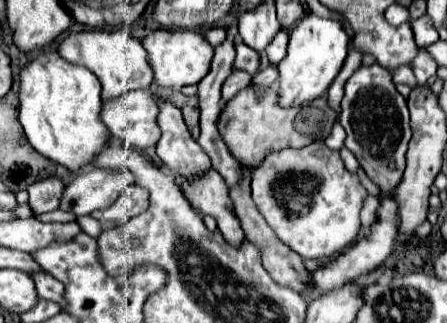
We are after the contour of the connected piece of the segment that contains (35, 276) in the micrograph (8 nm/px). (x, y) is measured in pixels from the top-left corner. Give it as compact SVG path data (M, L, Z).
M35 271L31 273L31 279L37 287L37 295L41 299L51 299L55 303L63 303L63 283L53 279L53 275L49 275L47 271Z

